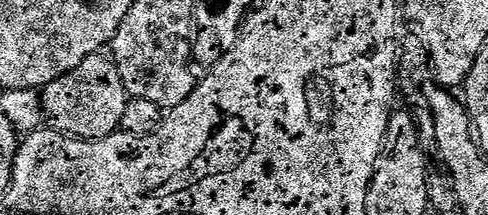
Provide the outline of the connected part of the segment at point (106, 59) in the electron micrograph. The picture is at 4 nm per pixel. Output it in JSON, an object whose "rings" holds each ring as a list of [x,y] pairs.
{"rings":[[[108,55],[87,57],[74,67],[74,71],[44,86],[42,96],[47,128],[56,129],[68,137],[78,137],[81,141],[97,141],[117,132],[130,100],[122,75],[118,75],[118,67]]]}

